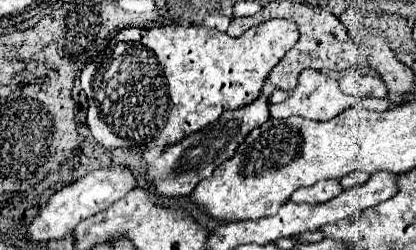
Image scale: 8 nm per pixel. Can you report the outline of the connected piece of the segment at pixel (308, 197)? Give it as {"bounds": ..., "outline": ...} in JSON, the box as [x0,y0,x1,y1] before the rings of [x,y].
{"bounds":[291,179,343,203],"outline":[[[323,179],[311,187],[297,189],[295,195],[291,195],[291,201],[295,203],[325,203],[333,197],[337,197],[343,191],[337,179]]]}

